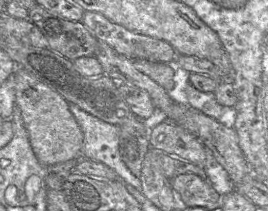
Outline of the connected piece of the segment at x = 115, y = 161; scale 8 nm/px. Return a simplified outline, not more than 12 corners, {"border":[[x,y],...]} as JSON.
{"border":[[74,104],[82,156],[106,164],[141,191],[119,153],[120,126]]}

